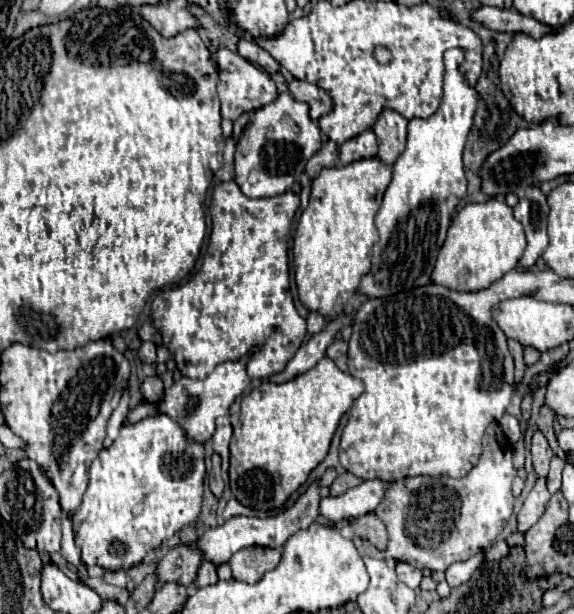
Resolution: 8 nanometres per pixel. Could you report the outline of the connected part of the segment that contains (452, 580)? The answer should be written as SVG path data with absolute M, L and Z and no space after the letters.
M481 550L479 554L475 554L473 558L469 558L465 562L451 564L451 568L447 568L447 572L445 572L447 574L447 584L451 588L457 588L457 586L465 584L471 578L471 574L477 570L477 566L483 562L483 558L485 558L485 550Z

